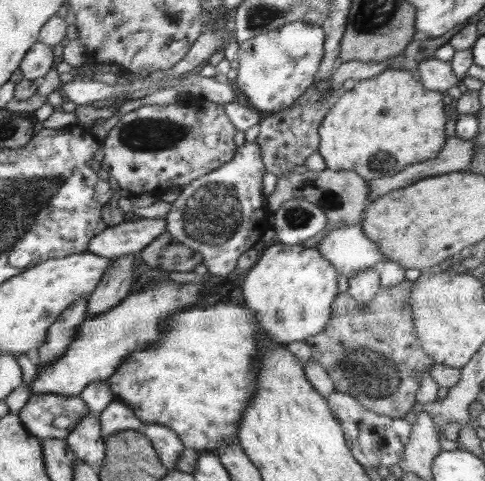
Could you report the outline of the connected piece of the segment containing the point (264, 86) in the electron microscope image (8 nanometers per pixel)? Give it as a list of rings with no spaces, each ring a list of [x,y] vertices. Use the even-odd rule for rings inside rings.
[[[302,21],[290,22],[288,24],[282,25],[280,28],[274,29],[266,34],[260,34],[255,36],[254,38],[250,38],[250,40],[245,40],[244,42],[238,43],[238,54],[236,58],[240,61],[240,68],[235,72],[238,77],[233,82],[236,90],[240,94],[244,94],[246,96],[246,100],[248,104],[252,105],[252,107],[258,109],[258,111],[262,112],[264,116],[275,113],[283,109],[284,107],[289,107],[294,104],[300,96],[302,96],[306,90],[315,82],[315,76],[320,72],[320,66],[323,63],[322,58],[325,58],[326,54],[326,32],[319,24],[309,24]]]

